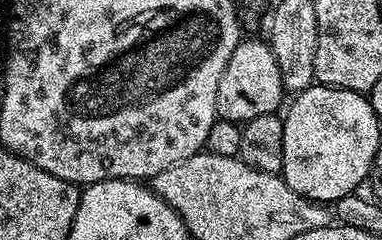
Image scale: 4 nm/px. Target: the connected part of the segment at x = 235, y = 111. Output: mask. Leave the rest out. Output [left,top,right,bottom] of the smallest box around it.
[217,39,286,126]

